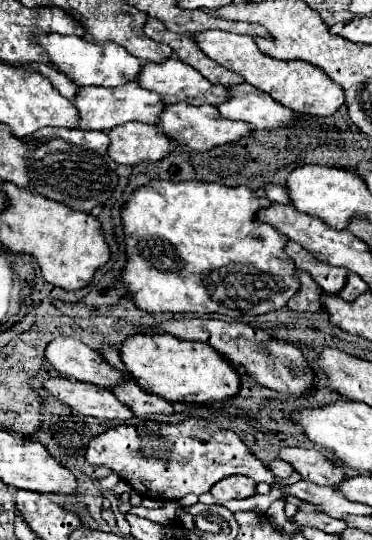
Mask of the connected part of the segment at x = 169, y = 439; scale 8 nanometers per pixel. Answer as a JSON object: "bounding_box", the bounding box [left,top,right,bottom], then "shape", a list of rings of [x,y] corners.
{"bounding_box":[86,417,274,501],"shape":[[[190,417],[176,425],[144,419],[136,425],[110,427],[90,439],[86,461],[112,469],[136,493],[156,501],[172,501],[188,493],[204,495],[216,481],[228,475],[246,475],[256,483],[264,481],[268,485],[274,481],[272,471],[250,453],[234,431],[220,429],[214,421],[200,417]]]}

